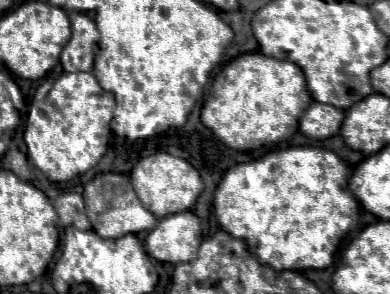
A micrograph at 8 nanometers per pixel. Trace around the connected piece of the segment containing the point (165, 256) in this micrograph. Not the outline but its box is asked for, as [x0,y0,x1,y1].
[144,211,202,264]

